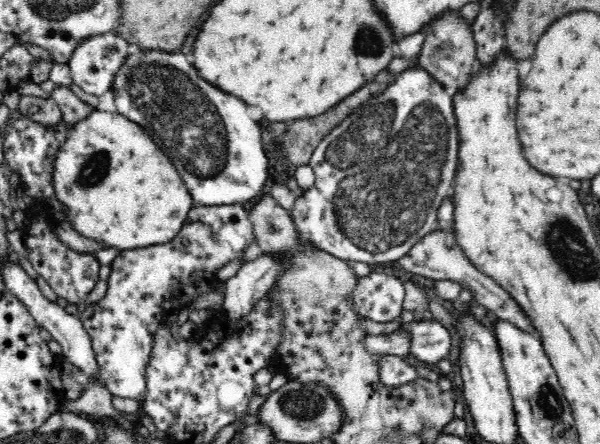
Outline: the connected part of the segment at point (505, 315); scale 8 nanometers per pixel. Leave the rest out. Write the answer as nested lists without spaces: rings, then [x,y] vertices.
[[[439,228],[425,233],[401,259],[397,259],[397,262],[403,269],[415,275],[433,280],[452,280],[459,283],[464,289],[468,289],[473,294],[473,299],[486,308],[491,316],[513,323],[523,332],[539,338],[539,332],[535,330],[533,322],[521,310],[517,301],[491,277],[478,271],[469,262],[462,252],[461,246],[457,243],[453,232]]]

